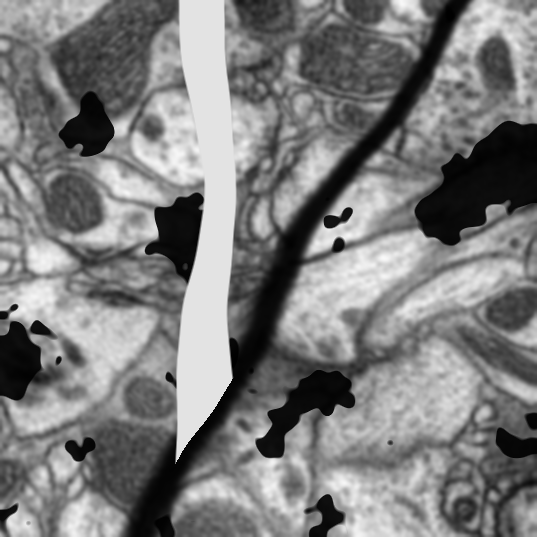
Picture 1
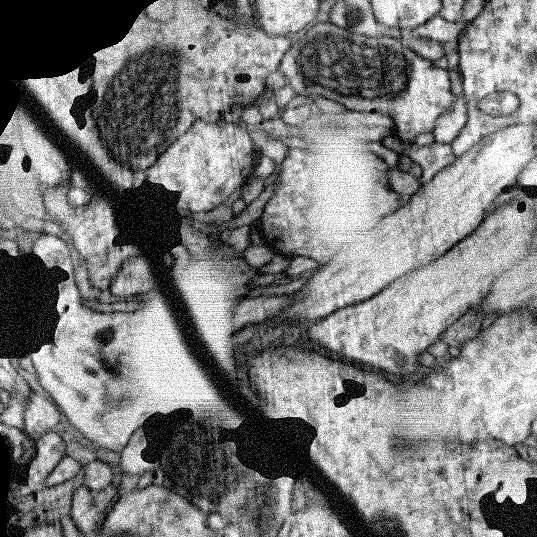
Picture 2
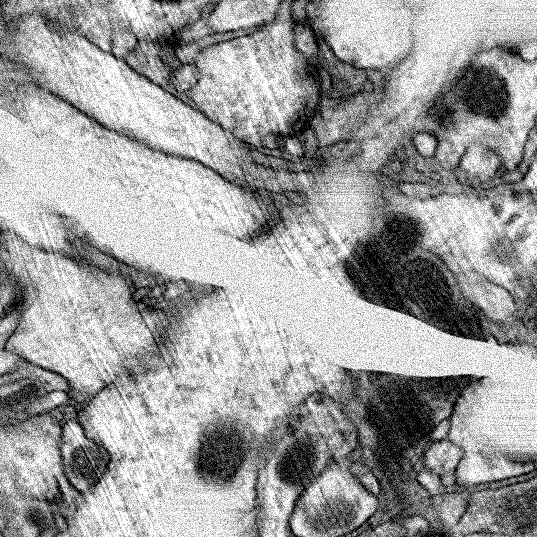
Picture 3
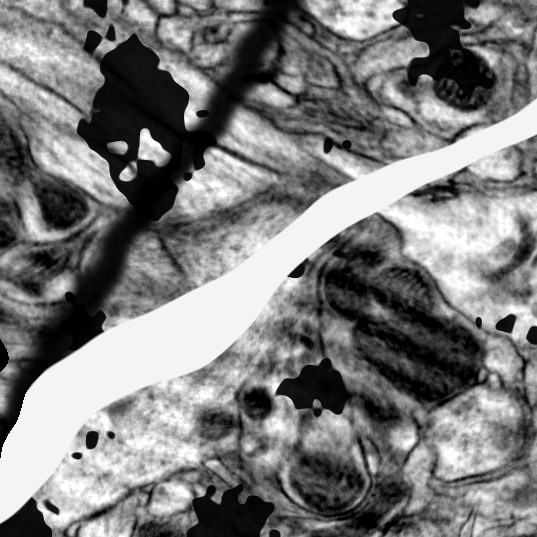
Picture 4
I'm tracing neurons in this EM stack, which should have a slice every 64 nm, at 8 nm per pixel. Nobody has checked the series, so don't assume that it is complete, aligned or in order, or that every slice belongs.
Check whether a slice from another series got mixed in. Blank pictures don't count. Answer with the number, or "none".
none

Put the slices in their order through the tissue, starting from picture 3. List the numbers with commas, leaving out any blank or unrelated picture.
3, 2, 4, 1

